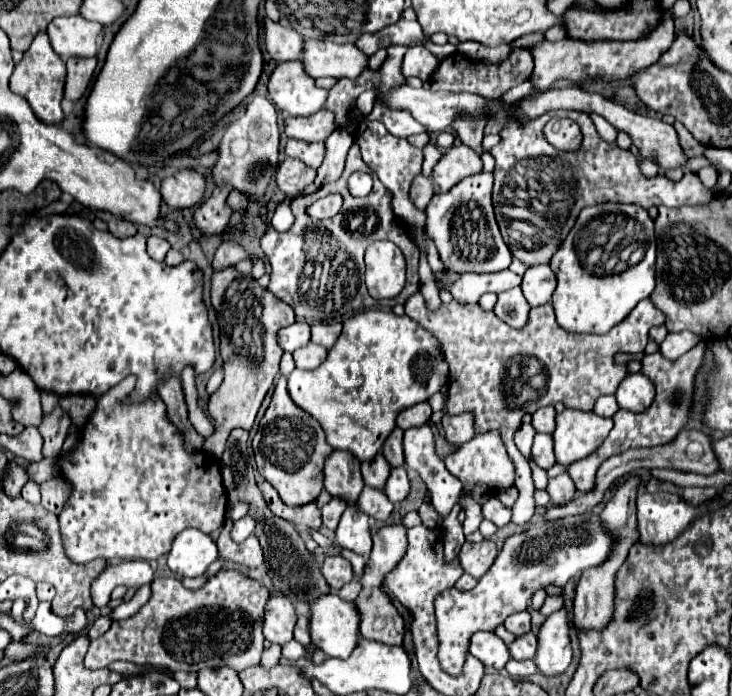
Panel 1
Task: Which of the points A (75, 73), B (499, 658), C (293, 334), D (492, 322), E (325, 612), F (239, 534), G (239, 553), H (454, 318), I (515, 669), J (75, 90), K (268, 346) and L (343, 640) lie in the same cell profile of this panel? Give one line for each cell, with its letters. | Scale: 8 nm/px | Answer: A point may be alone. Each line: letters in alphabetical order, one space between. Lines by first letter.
A J
B
C
D H
E L
F
G
I
K

